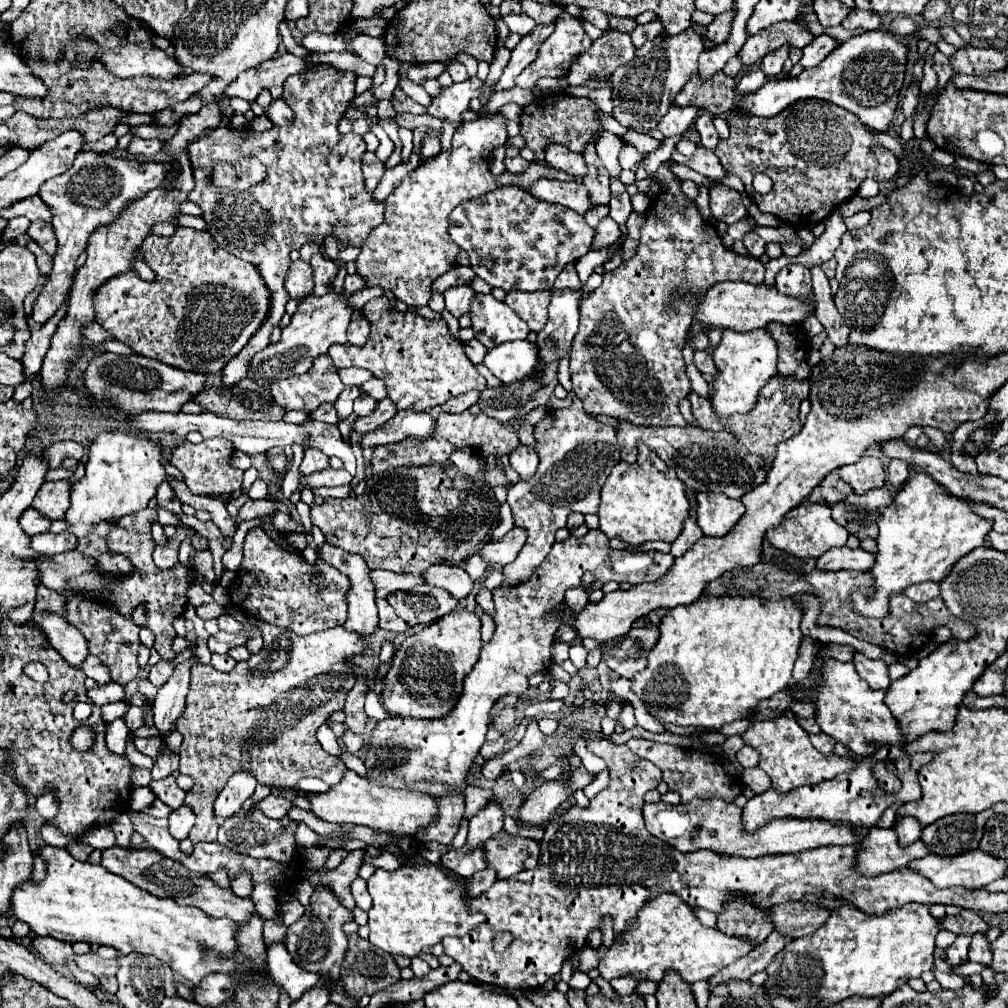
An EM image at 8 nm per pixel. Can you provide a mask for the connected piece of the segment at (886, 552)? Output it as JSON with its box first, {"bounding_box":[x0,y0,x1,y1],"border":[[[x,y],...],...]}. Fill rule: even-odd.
{"bounding_box":[851,478,991,618],"border":[[[933,478],[921,482],[919,496],[915,500],[911,496],[911,506],[893,502],[891,506],[879,510],[877,526],[879,536],[875,566],[869,570],[875,580],[875,594],[871,598],[861,592],[851,594],[851,608],[867,618],[885,618],[889,614],[889,596],[903,594],[911,584],[927,580],[941,582],[961,556],[969,554],[977,546],[983,546],[983,536],[991,530],[989,520],[973,514],[965,502],[945,492]]]}

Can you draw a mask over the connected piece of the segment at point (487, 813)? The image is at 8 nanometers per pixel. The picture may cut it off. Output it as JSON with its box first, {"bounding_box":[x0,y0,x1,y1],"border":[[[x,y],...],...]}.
{"bounding_box":[467,804,503,846],"border":[[[487,804],[477,816],[469,820],[467,846],[483,846],[487,838],[493,838],[503,830],[503,812],[497,804]]]}

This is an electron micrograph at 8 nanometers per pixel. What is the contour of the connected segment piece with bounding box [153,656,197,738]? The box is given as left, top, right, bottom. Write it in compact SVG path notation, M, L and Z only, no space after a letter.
M195 656L191 660L187 660L185 664L179 664L175 668L175 672L171 674L171 678L165 682L163 688L159 688L159 694L153 702L153 722L155 728L159 730L159 734L165 738L165 734L175 730L175 720L181 716L183 708L185 708L185 696L189 690L189 668L191 664L195 664Z

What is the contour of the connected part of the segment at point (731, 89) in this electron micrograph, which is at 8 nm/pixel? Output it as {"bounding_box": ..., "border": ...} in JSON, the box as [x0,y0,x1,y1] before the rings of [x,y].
{"bounding_box":[675,72,737,116],"border":[[[725,72],[715,74],[715,78],[707,78],[707,82],[703,82],[699,74],[693,74],[693,78],[675,98],[675,106],[693,104],[701,110],[711,112],[713,116],[727,114],[735,106],[735,80],[737,78],[727,76]]]}

